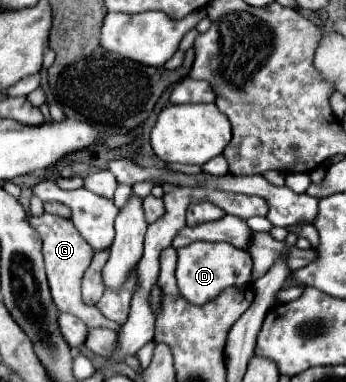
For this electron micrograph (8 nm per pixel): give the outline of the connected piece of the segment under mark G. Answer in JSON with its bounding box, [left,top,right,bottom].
[28,213,119,331]

